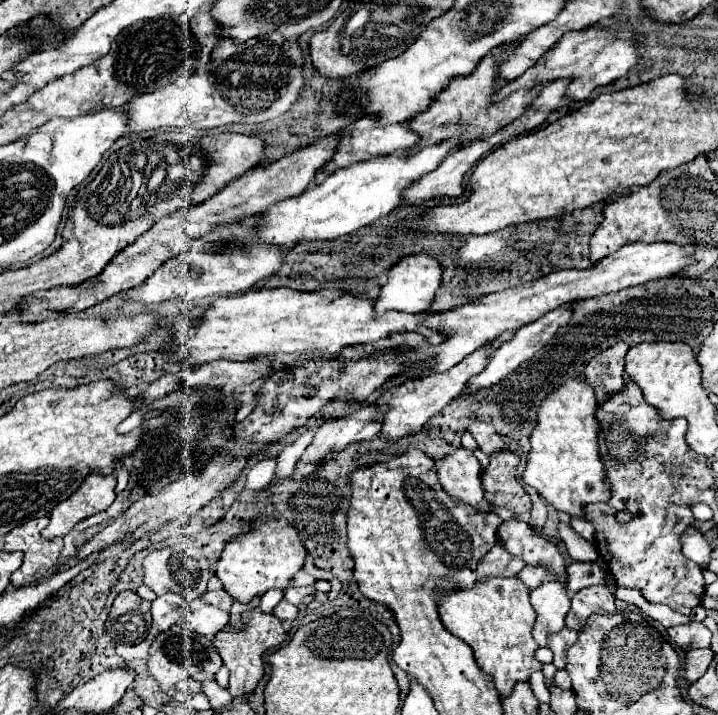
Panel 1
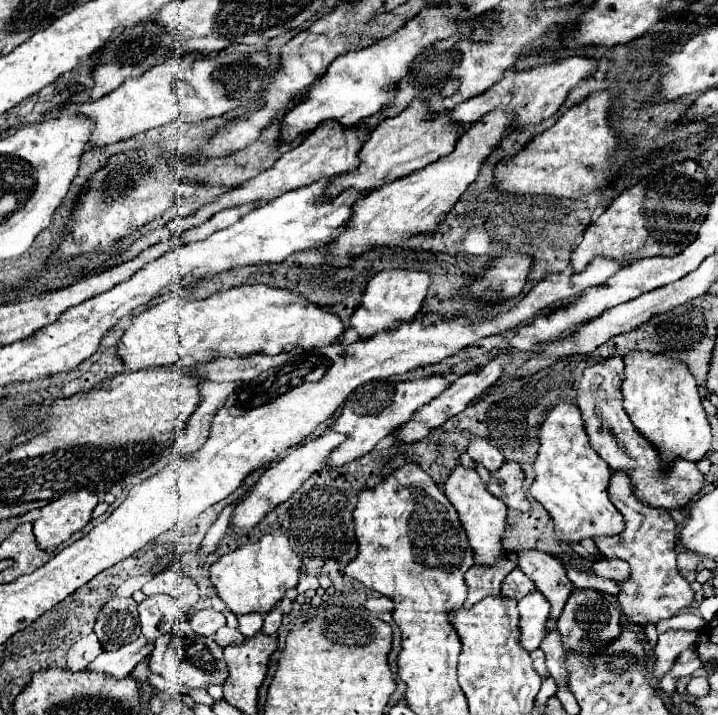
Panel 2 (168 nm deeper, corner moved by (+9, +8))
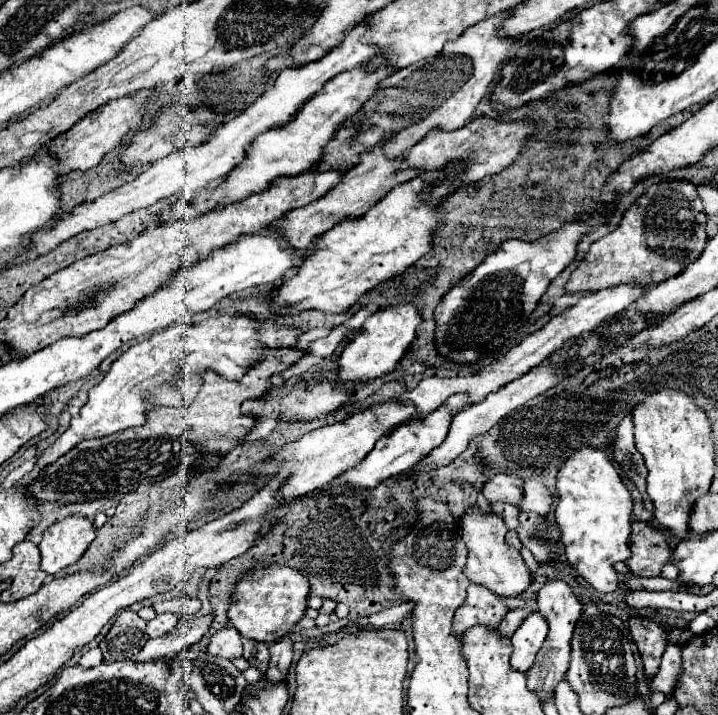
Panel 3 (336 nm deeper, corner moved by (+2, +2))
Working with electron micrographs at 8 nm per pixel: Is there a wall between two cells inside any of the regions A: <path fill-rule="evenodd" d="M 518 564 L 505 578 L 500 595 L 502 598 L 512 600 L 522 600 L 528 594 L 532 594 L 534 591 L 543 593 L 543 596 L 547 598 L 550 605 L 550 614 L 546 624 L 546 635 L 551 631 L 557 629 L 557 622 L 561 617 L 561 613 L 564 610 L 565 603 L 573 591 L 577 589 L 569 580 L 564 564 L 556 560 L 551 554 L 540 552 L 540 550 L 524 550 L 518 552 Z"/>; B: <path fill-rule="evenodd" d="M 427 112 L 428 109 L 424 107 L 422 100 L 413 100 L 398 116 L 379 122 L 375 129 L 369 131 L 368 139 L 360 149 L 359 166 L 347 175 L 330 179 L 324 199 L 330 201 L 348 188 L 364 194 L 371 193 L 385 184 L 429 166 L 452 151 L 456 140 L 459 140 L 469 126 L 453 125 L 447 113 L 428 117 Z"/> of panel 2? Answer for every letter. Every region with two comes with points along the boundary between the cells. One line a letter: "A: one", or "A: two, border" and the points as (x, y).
A: two, border (517, 565), (529, 578), (536, 590)
B: one

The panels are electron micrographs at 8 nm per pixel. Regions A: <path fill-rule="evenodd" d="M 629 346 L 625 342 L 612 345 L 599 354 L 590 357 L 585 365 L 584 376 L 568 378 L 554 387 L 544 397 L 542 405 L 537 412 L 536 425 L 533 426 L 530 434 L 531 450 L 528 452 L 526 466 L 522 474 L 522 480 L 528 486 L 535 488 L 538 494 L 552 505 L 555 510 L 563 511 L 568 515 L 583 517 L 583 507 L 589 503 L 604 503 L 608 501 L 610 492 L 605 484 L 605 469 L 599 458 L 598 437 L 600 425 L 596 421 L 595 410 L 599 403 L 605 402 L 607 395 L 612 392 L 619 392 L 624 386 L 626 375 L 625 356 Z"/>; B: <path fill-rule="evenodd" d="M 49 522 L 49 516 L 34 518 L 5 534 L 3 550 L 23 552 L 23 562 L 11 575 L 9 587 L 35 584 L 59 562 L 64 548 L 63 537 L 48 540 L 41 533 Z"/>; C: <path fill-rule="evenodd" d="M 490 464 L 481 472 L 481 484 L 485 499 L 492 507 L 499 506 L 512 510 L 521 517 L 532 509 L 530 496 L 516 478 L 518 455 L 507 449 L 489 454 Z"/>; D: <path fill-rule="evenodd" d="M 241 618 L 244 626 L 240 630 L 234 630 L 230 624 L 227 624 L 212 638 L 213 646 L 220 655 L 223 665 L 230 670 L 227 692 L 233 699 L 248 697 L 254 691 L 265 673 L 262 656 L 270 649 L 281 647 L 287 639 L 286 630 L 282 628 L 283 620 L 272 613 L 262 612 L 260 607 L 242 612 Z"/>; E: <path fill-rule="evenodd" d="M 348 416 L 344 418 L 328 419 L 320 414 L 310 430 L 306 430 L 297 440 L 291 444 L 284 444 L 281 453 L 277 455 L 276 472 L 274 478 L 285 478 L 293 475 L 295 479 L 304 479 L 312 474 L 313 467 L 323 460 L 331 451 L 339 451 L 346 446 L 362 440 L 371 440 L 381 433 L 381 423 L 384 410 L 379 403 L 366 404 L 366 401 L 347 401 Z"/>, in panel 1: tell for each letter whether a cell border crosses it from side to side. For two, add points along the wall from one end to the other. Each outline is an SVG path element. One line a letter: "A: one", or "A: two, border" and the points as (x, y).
A: two, border (584, 376), (592, 389), (599, 402)
B: one
C: one
D: one
E: two, border (326, 419), (319, 426), (293, 467), (293, 474)

